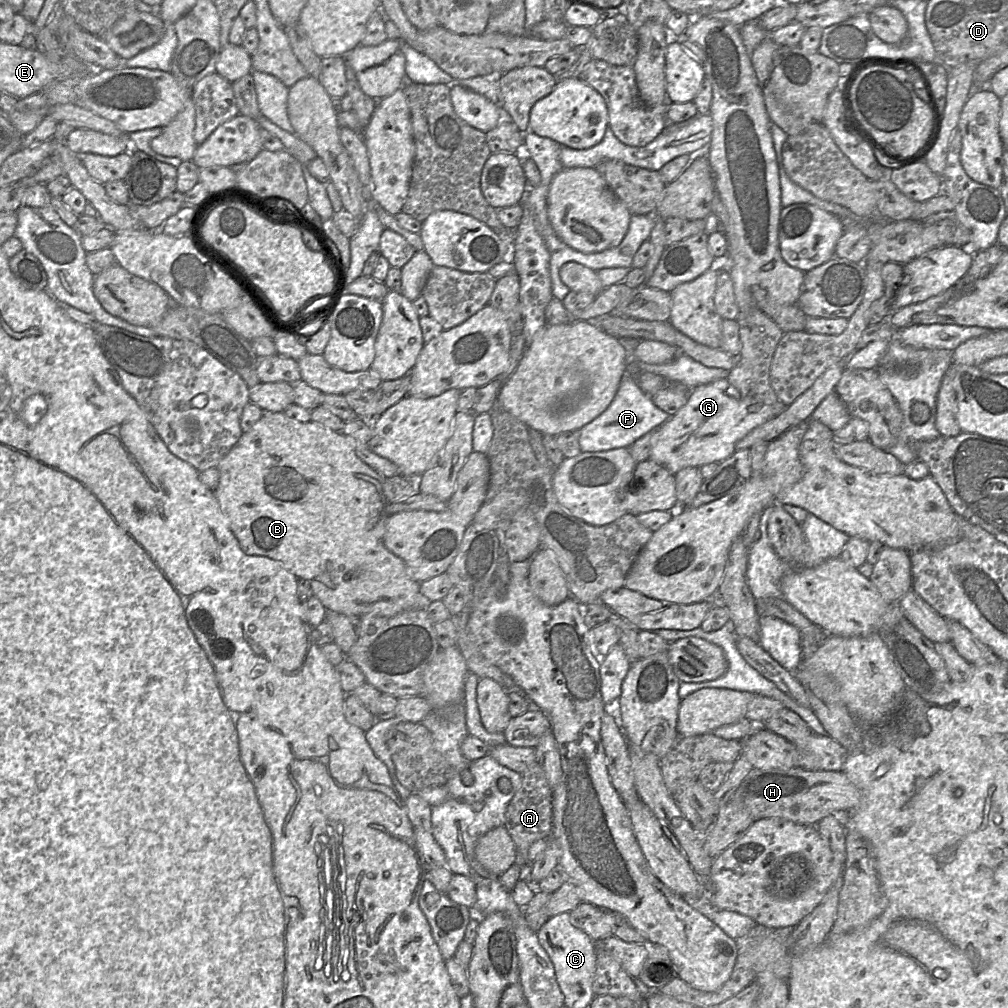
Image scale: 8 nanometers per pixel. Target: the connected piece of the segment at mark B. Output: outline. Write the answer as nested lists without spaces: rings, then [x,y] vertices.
[[[264,412],[263,416],[252,426],[252,428],[242,433],[240,439],[238,442],[233,446],[233,448],[227,453],[227,455],[220,461],[218,466],[216,468],[219,471],[220,479],[219,484],[217,488],[214,491],[214,495],[216,496],[216,499],[220,505],[220,510],[225,515],[225,517],[228,520],[229,527],[231,531],[233,532],[234,536],[238,540],[238,543],[241,547],[241,549],[244,551],[244,553],[248,555],[258,555],[258,556],[265,556],[270,559],[279,561],[283,564],[284,568],[286,568],[289,572],[291,572],[293,575],[295,575],[298,579],[304,579],[309,581],[311,588],[314,593],[314,597],[318,598],[318,600],[323,604],[323,606],[326,608],[328,612],[335,612],[340,613],[344,615],[349,616],[357,616],[361,617],[363,615],[374,615],[374,616],[380,616],[380,617],[393,617],[403,611],[413,609],[413,608],[425,608],[426,605],[429,603],[426,603],[426,601],[423,599],[423,596],[420,593],[420,583],[413,580],[408,572],[408,569],[403,562],[402,559],[394,555],[392,552],[390,552],[383,543],[383,537],[385,534],[386,529],[386,521],[388,518],[387,514],[387,506],[389,504],[388,500],[385,497],[384,494],[384,483],[386,478],[382,475],[380,475],[378,472],[376,472],[373,468],[371,468],[369,465],[364,463],[356,454],[355,448],[354,448],[354,441],[352,438],[347,437],[342,432],[339,431],[333,431],[330,428],[326,427],[325,425],[315,422],[315,421],[309,421],[309,422],[300,422],[298,420],[295,420],[293,418],[288,417],[285,412]]]

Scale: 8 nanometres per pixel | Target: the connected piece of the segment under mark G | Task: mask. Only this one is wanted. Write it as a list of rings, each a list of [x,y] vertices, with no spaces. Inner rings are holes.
[[[723,378],[691,389],[686,404],[666,422],[656,429],[652,439],[650,459],[666,467],[674,476],[686,467],[702,467],[709,463],[719,463],[735,451],[736,443],[754,428],[776,417],[786,406],[778,401],[767,404],[757,396],[739,397],[738,390]]]

